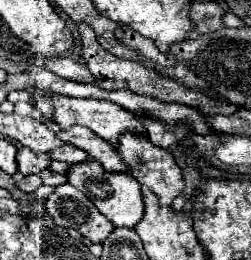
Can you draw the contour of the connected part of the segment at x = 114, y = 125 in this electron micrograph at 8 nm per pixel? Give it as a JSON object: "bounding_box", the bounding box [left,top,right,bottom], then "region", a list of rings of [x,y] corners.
{"bounding_box":[30,90,146,146],"region":[[[30,90],[30,94],[34,98],[38,98],[40,94],[46,94],[52,104],[54,104],[54,122],[60,126],[60,128],[68,128],[68,126],[86,126],[90,128],[94,134],[98,134],[100,138],[104,138],[106,142],[110,142],[112,146],[118,144],[118,138],[122,132],[126,130],[134,130],[138,134],[146,134],[144,128],[142,128],[142,122],[128,110],[124,110],[122,106],[116,106],[114,102],[108,102],[108,100],[78,100],[78,98],[70,98],[70,96],[60,96],[60,94],[52,94],[52,92],[42,92],[42,90]]]}

